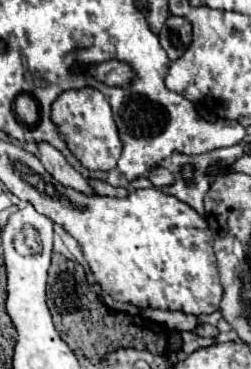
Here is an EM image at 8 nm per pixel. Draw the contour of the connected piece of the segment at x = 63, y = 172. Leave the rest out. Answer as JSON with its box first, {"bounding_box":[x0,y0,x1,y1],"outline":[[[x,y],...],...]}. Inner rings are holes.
{"bounding_box":[38,144,94,196],"outline":[[[38,144],[38,154],[40,154],[40,162],[44,164],[46,172],[50,176],[54,176],[60,184],[64,184],[68,188],[74,188],[78,192],[84,192],[86,196],[94,194],[94,188],[90,186],[88,178],[84,178],[78,170],[74,170],[54,146]]]}

